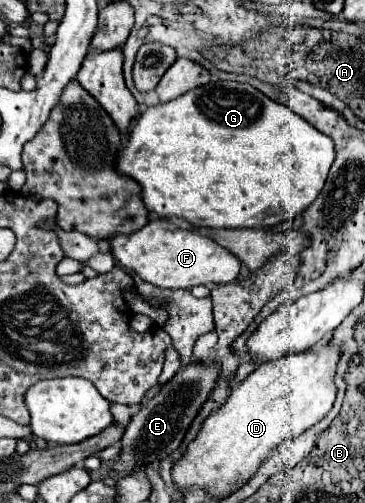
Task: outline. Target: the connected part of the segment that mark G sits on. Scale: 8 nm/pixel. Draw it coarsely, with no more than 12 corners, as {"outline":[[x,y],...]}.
{"outline":[[248,83],[138,115],[116,169],[160,217],[294,219],[334,141]]}

